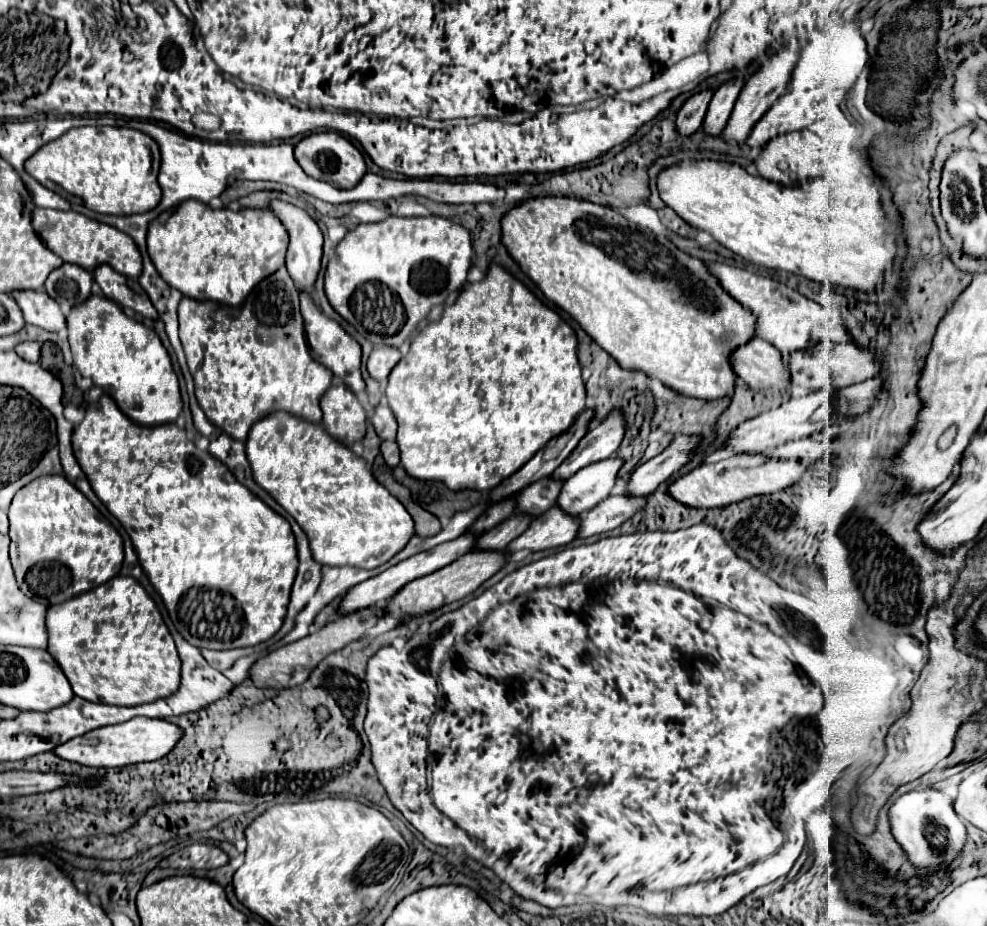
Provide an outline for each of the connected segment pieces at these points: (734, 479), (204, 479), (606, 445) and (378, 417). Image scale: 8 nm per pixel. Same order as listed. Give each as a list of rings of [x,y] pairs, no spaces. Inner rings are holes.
[[[736,454],[732,458],[720,460],[716,464],[704,464],[698,466],[696,470],[680,476],[668,486],[668,494],[676,498],[684,506],[692,508],[722,508],[734,502],[740,502],[744,498],[760,496],[760,494],[772,494],[782,488],[788,488],[800,476],[804,474],[806,466],[802,462],[786,460],[786,462],[776,462],[770,460],[766,454]]]
[[[102,394],[96,404],[90,404],[86,408],[84,420],[74,428],[74,432],[72,432],[72,448],[74,448],[74,456],[76,456],[78,464],[80,464],[80,468],[84,470],[84,474],[86,474],[92,490],[96,492],[96,496],[110,510],[110,514],[120,520],[124,530],[130,534],[132,544],[134,544],[136,554],[138,554],[138,560],[140,560],[146,576],[150,578],[152,586],[162,596],[162,600],[166,604],[166,610],[168,610],[176,630],[192,646],[210,648],[210,650],[230,650],[230,648],[254,646],[254,644],[266,642],[268,638],[272,638],[280,630],[280,626],[284,622],[284,616],[286,616],[290,588],[292,588],[292,582],[296,578],[296,568],[298,568],[298,562],[296,562],[296,540],[294,540],[294,534],[290,530],[290,524],[286,522],[286,518],[282,518],[272,508],[268,508],[258,496],[254,496],[246,486],[242,486],[218,458],[212,458],[208,452],[198,450],[194,446],[194,442],[188,440],[184,428],[178,428],[174,422],[172,424],[160,424],[160,426],[138,426],[138,422],[132,422],[116,406],[116,402],[108,394]]]
[[[620,412],[608,414],[604,422],[600,422],[594,430],[590,430],[580,444],[574,448],[574,452],[556,468],[552,478],[564,482],[566,478],[574,476],[580,468],[590,466],[592,462],[600,462],[604,458],[610,458],[616,448],[620,446],[624,436],[624,418]]]
[[[380,404],[374,408],[372,426],[374,426],[380,440],[394,440],[396,438],[396,418],[386,404]]]

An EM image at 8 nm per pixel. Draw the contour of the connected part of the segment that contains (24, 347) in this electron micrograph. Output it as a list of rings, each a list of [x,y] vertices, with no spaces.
[[[20,342],[16,348],[16,354],[28,362],[38,362],[40,360],[40,344],[38,342]]]

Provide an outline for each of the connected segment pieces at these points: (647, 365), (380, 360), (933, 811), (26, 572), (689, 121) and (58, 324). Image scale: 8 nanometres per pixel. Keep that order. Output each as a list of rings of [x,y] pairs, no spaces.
[[[544,196],[544,198],[528,198],[524,202],[520,202],[518,206],[514,206],[512,210],[508,210],[502,218],[502,244],[506,246],[508,254],[518,262],[518,266],[522,268],[522,272],[544,292],[544,296],[554,302],[558,308],[566,310],[594,340],[598,346],[602,346],[608,354],[612,354],[618,364],[622,368],[628,370],[638,370],[644,372],[648,376],[658,378],[664,386],[678,390],[680,394],[686,396],[694,396],[694,398],[704,398],[704,400],[714,400],[714,398],[722,398],[722,396],[730,396],[736,376],[730,368],[730,348],[738,348],[740,344],[746,344],[756,332],[754,332],[754,324],[756,318],[744,308],[740,306],[734,298],[730,298],[722,286],[718,284],[718,280],[708,272],[706,264],[698,258],[688,256],[686,252],[678,250],[672,242],[658,242],[656,236],[648,230],[648,228],[640,228],[636,224],[630,224],[624,216],[616,214],[612,208],[604,208],[586,200],[578,200],[578,198],[568,198],[568,196]]]
[[[382,346],[382,348],[374,348],[368,362],[366,362],[366,368],[368,368],[368,374],[378,380],[378,382],[386,382],[388,380],[388,374],[392,372],[392,368],[398,364],[398,360],[402,358],[400,350],[398,348],[392,348],[392,346]]]
[[[932,786],[900,796],[890,808],[890,824],[894,838],[908,854],[908,860],[926,872],[936,872],[940,866],[950,864],[966,842],[966,826],[954,812],[952,798]]]
[[[40,476],[20,488],[10,504],[10,538],[16,542],[16,562],[14,562],[14,574],[18,580],[20,590],[44,604],[54,606],[64,600],[70,600],[86,590],[92,590],[110,578],[114,578],[124,560],[124,546],[122,538],[116,532],[116,528],[94,508],[94,504],[76,490],[64,476]]]
[[[702,90],[684,102],[684,106],[678,110],[678,116],[676,116],[676,128],[680,134],[690,136],[702,126],[702,120],[712,96],[714,96],[714,90]]]
[[[22,290],[20,294],[10,296],[20,306],[26,324],[34,324],[50,332],[60,332],[66,328],[66,318],[60,312],[60,306],[56,306],[44,290]]]

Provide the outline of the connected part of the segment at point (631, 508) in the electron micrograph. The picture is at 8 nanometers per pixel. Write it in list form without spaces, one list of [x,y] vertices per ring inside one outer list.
[[[624,494],[610,496],[604,502],[600,502],[596,508],[592,508],[588,514],[582,514],[578,518],[578,534],[576,538],[590,538],[596,534],[610,532],[624,524],[634,512],[638,512],[644,506],[646,498],[630,498]]]

